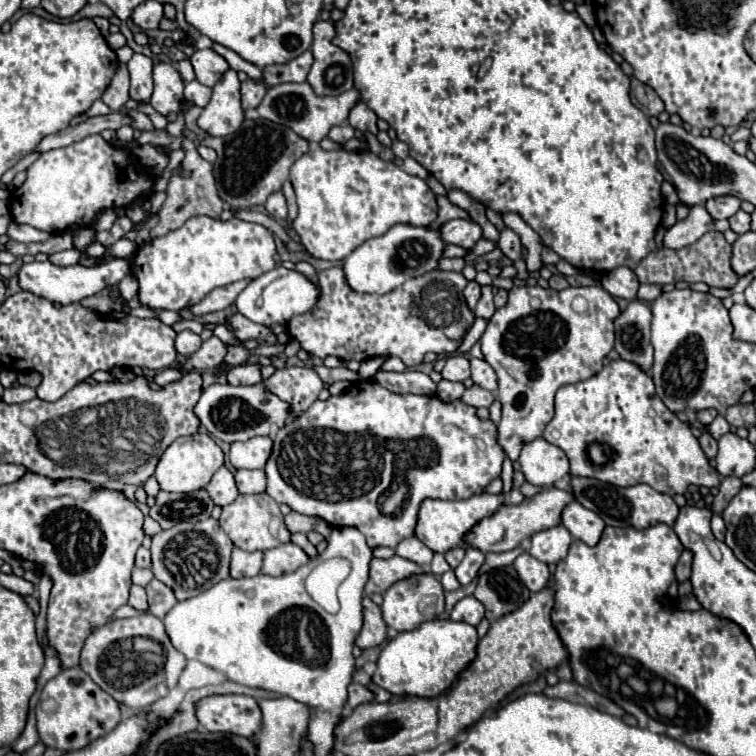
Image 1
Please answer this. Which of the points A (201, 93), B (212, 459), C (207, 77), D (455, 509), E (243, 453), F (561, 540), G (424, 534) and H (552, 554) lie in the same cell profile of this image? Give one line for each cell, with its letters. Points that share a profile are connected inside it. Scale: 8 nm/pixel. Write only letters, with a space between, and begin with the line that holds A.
A
B
C
D G
E
F H

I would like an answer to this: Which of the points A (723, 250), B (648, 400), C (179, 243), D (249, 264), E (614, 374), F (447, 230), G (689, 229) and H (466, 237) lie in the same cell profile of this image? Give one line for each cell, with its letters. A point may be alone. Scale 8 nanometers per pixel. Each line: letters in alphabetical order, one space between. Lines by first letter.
A
B E
C D
F H
G

